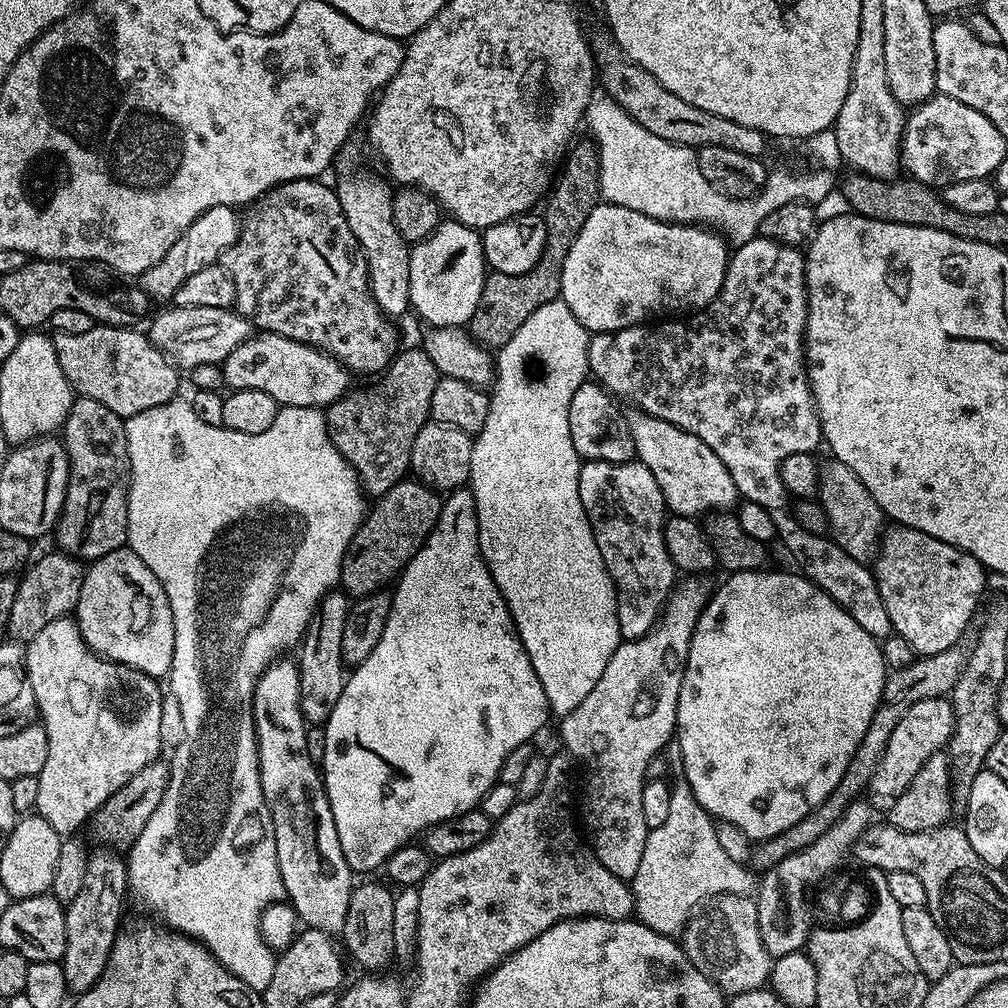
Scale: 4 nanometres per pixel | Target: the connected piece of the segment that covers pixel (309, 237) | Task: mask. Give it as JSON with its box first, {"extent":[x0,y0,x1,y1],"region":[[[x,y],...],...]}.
{"extent":[222,178,398,374],"region":[[[316,178],[287,180],[284,184],[278,184],[275,188],[265,192],[259,200],[255,201],[245,211],[249,211],[245,216],[243,213],[238,238],[226,249],[222,257],[224,269],[230,274],[230,278],[234,278],[234,294],[236,295],[234,308],[241,316],[246,317],[253,329],[282,334],[286,338],[294,338],[298,342],[314,346],[322,352],[328,352],[352,374],[357,374],[357,372],[376,372],[375,374],[380,374],[391,364],[393,356],[398,351],[396,328],[392,325],[395,323],[384,315],[383,310],[378,306],[378,302],[374,302],[372,291],[368,285],[368,266],[364,262],[364,257],[356,243],[354,234],[350,230],[350,226],[346,222],[346,214],[342,214],[342,206],[336,197],[335,187],[328,185],[327,188],[326,185],[320,183],[324,182]]]}

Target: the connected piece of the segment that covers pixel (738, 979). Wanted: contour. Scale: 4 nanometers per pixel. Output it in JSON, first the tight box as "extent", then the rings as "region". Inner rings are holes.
{"extent":[682,892,773,997],"region":[[[727,892],[701,904],[684,926],[682,947],[688,961],[729,997],[765,987],[769,983],[773,957],[762,946],[758,910],[751,895],[739,896]]]}

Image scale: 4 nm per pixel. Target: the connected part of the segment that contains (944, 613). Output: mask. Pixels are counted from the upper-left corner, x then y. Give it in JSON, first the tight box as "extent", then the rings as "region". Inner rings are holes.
{"extent":[874,526,986,656],"region":[[[903,526],[890,528],[879,537],[874,575],[876,584],[880,587],[882,602],[886,606],[886,614],[892,623],[893,633],[906,638],[913,653],[920,656],[933,656],[947,648],[957,647],[961,643],[960,635],[967,628],[972,611],[979,606],[980,595],[984,592],[984,576],[986,577],[984,565],[969,552],[958,550],[938,538],[930,538],[930,534],[922,534],[922,530]]]}

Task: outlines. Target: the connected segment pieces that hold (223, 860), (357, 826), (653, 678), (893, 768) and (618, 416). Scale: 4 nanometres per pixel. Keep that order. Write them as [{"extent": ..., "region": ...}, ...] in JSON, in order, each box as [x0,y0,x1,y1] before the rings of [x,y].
[{"extent":[124,406,366,994],"region":[[[290,406],[289,408],[281,407],[277,411],[274,418],[274,426],[270,426],[270,430],[266,430],[262,434],[244,434],[244,444],[188,444],[188,452],[184,452],[184,448],[180,448],[180,436],[172,436],[172,415],[165,413],[160,420],[150,420],[151,415],[147,412],[142,414],[134,414],[124,420],[124,429],[128,435],[128,459],[130,461],[130,479],[128,482],[128,542],[127,547],[131,548],[134,554],[138,554],[138,558],[142,558],[142,562],[146,562],[146,566],[150,566],[150,570],[154,574],[154,578],[158,578],[158,582],[166,590],[166,598],[170,602],[170,614],[174,614],[174,658],[172,659],[172,669],[168,672],[166,683],[172,687],[172,696],[176,699],[176,708],[180,711],[180,741],[176,744],[176,749],[170,755],[170,767],[168,770],[168,785],[166,792],[162,794],[162,802],[158,802],[158,810],[154,810],[154,814],[150,814],[150,822],[146,822],[146,827],[142,829],[142,834],[138,834],[138,838],[132,847],[127,849],[126,863],[128,870],[128,885],[131,895],[136,895],[138,899],[145,900],[146,903],[152,907],[152,912],[157,916],[155,919],[161,925],[167,926],[173,932],[180,932],[184,936],[191,936],[194,940],[199,940],[201,944],[208,947],[214,954],[214,958],[222,966],[226,966],[226,970],[230,970],[230,974],[234,974],[242,982],[246,982],[246,986],[250,986],[263,994],[266,986],[270,986],[270,977],[274,975],[274,966],[276,965],[277,953],[273,951],[267,942],[263,940],[260,933],[260,916],[268,906],[276,901],[283,901],[285,899],[284,887],[282,886],[282,874],[278,870],[278,850],[274,846],[274,826],[270,818],[270,810],[266,806],[266,798],[262,794],[262,782],[260,781],[260,767],[258,766],[258,746],[256,745],[256,723],[252,720],[252,692],[256,689],[256,681],[260,679],[264,669],[269,664],[273,663],[281,655],[283,648],[295,649],[300,641],[304,638],[304,632],[308,629],[308,623],[312,617],[312,611],[320,604],[320,600],[329,590],[337,587],[340,579],[340,567],[344,561],[346,550],[350,546],[350,542],[354,538],[354,534],[359,530],[360,523],[364,521],[366,515],[365,497],[362,495],[360,487],[360,480],[356,477],[356,471],[350,466],[350,462],[346,462],[346,458],[342,458],[342,454],[334,446],[332,439],[328,434],[328,421],[325,413],[319,408],[303,408],[302,406]]]},{"extent":[322,487,550,874],"region":[[[471,487],[453,488],[443,497],[436,525],[424,539],[424,544],[408,560],[408,565],[400,573],[394,587],[396,593],[391,593],[386,626],[378,638],[378,644],[374,650],[370,650],[370,654],[366,654],[361,664],[355,665],[347,673],[342,694],[338,694],[338,702],[334,702],[334,710],[330,710],[330,718],[322,725],[325,732],[325,754],[322,761],[324,793],[328,795],[330,810],[334,814],[334,826],[338,826],[338,842],[342,846],[342,854],[356,874],[372,874],[375,868],[376,871],[383,869],[385,861],[390,854],[394,854],[394,850],[419,837],[425,828],[446,822],[477,807],[493,784],[499,781],[502,762],[506,762],[508,755],[518,746],[528,744],[531,736],[550,717],[542,682],[538,682],[538,674],[534,674],[534,666],[530,666],[530,658],[518,638],[510,610],[480,553],[476,503]]]},{"extent":[559,579,710,882],"region":[[[703,579],[685,580],[688,580],[685,584],[683,581],[673,588],[656,625],[642,638],[624,640],[619,644],[610,662],[606,664],[606,670],[602,670],[602,678],[594,682],[594,690],[590,690],[590,694],[586,694],[586,698],[582,698],[582,702],[559,721],[560,740],[565,748],[563,751],[579,767],[580,764],[584,767],[582,828],[590,837],[592,853],[598,858],[598,862],[602,862],[602,866],[606,866],[606,870],[610,870],[610,874],[626,882],[631,882],[634,874],[638,874],[642,850],[646,850],[646,838],[650,831],[646,826],[646,818],[642,818],[642,786],[646,765],[649,764],[650,758],[661,755],[668,740],[670,744],[673,739],[676,730],[678,690],[682,690],[686,658],[690,654],[690,638],[694,634],[694,626],[702,610],[710,599],[710,588],[700,581]]]},{"extent":[866,696,954,809],"region":[[[939,696],[914,702],[914,706],[902,714],[898,726],[894,726],[894,734],[890,734],[890,742],[886,745],[886,754],[882,754],[882,762],[878,762],[878,770],[874,770],[872,780],[868,783],[866,792],[873,809],[892,808],[894,802],[902,798],[902,790],[914,782],[914,774],[922,770],[922,762],[926,762],[930,754],[947,749],[953,730],[954,710],[951,699]]]},{"extent":[570,382,636,462],"region":[[[585,382],[574,390],[574,398],[570,398],[570,438],[574,442],[574,450],[584,460],[605,460],[606,462],[626,462],[636,455],[636,447],[632,441],[632,435],[628,429],[628,421],[625,413],[620,413],[621,405],[617,403],[607,388],[596,382]]]}]

